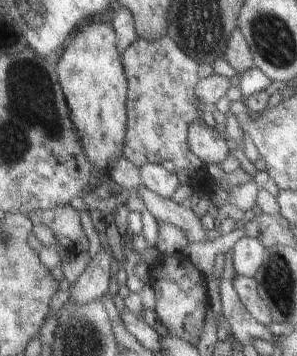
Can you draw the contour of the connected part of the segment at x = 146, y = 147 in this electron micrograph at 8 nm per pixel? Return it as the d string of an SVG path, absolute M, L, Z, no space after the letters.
M165 35L155 42L137 38L122 54L122 66L128 81L126 136L122 149L123 157L138 168L145 164L159 164L165 159L173 161L178 170L186 167L193 172L207 173L207 167L191 150L188 144L188 127L195 119L202 119L202 111L197 109L197 98L194 94L198 77L198 63L189 57L173 39Z

